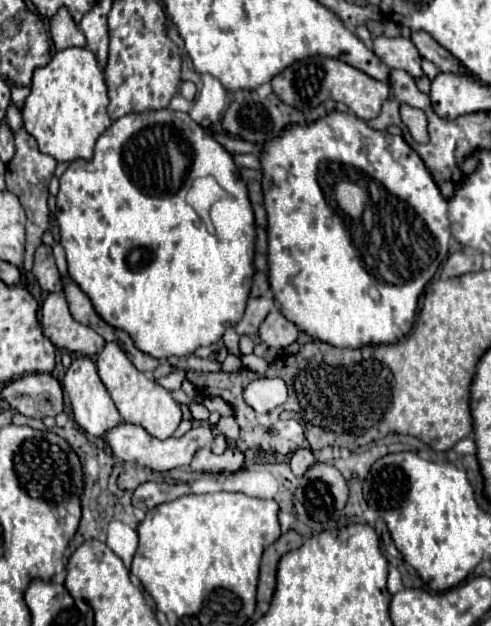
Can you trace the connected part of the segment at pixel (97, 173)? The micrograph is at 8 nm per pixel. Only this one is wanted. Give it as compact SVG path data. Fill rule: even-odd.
M157 110L157 112L149 112L149 114L127 114L115 122L111 122L111 126L101 134L101 138L97 140L97 146L95 146L95 156L91 162L87 160L75 160L69 164L69 168L65 170L65 174L59 178L61 182L61 188L59 188L59 194L57 194L57 222L59 222L59 230L61 230L61 246L65 248L65 254L67 254L67 264L69 264L69 274L73 278L73 282L79 284L79 288L91 298L97 314L113 328L121 328L123 332L127 332L135 346L139 350L143 350L145 354L151 354L153 358L169 358L169 356L189 356L193 354L197 348L201 346L211 346L215 342L219 342L225 334L227 328L235 326L235 322L239 322L239 318L243 318L243 310L247 306L247 298L249 298L249 292L251 292L251 286L253 286L253 258L255 258L255 214L253 214L253 208L251 208L251 202L249 202L249 192L247 192L247 186L245 182L241 180L241 174L239 174L239 168L235 166L233 158L229 152L223 150L223 146L211 136L211 132L203 130L197 122L193 122L189 118L189 114L185 112L175 112L175 110ZM175 138L179 138L179 144L181 144L181 138L185 138L189 144L191 144L191 150L193 150L193 168L189 170L187 174L187 188L191 184L191 176L205 176L205 174L211 174L211 172L225 172L225 188L229 192L229 198L217 202L211 210L211 220L213 220L213 226L215 226L215 234L209 234L205 230L205 224L201 222L201 218L195 214L195 210L185 202L185 194L187 194L187 188L181 184L181 160L177 158L177 148L175 148Z

